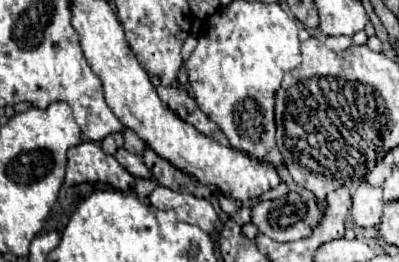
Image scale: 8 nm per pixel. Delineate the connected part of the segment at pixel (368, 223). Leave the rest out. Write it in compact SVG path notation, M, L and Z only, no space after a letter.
M361 184L357 192L353 194L353 208L351 216L357 226L361 228L371 228L377 226L383 214L383 190L375 188L371 184Z

